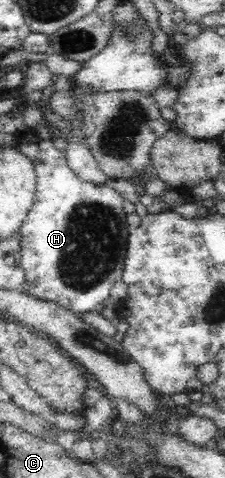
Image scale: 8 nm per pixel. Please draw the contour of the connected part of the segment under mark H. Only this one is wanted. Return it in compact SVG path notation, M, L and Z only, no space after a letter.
M38 135L35 136L35 141L22 141L18 140L17 146L20 147L22 151L32 160L34 167L36 168L37 175L37 185L35 188L34 202L31 206L28 214L26 215L26 220L22 222L21 226L21 265L24 269L24 279L22 284L20 284L19 290L24 294L29 294L34 296L34 298L39 298L43 300L48 300L50 302L56 302L68 309L74 311L74 313L88 313L91 311L98 310L102 307L104 301L110 298L110 288L116 280L121 280L123 275L123 270L125 267L125 258L127 253L127 238L129 237L128 225L126 225L127 212L124 211L123 198L118 193L110 187L108 184L104 186L91 185L90 183L84 182L68 167L67 159L65 158L65 151L58 149L56 145L51 140L40 139Z

